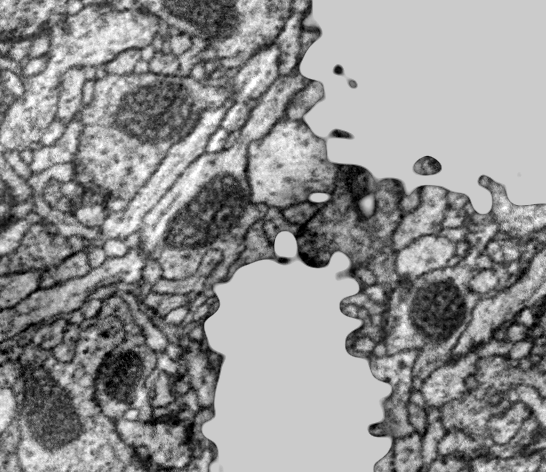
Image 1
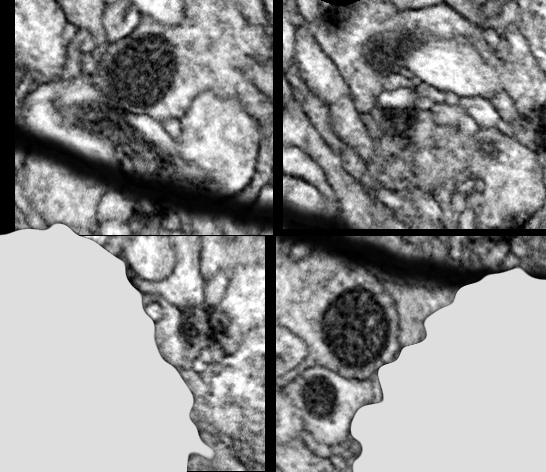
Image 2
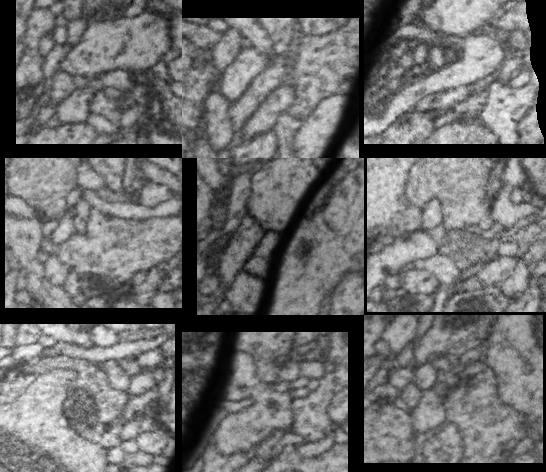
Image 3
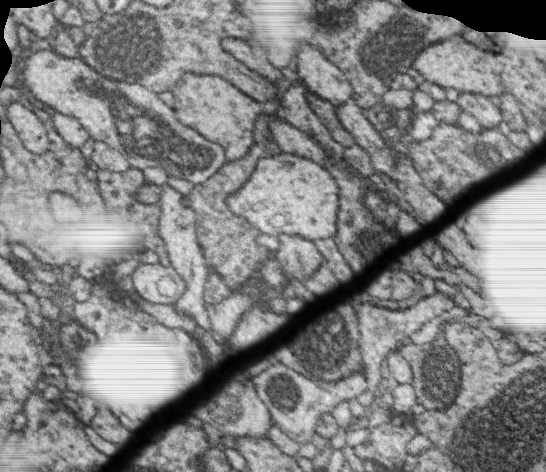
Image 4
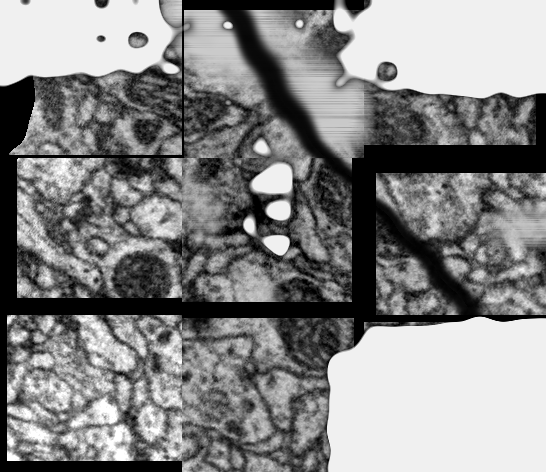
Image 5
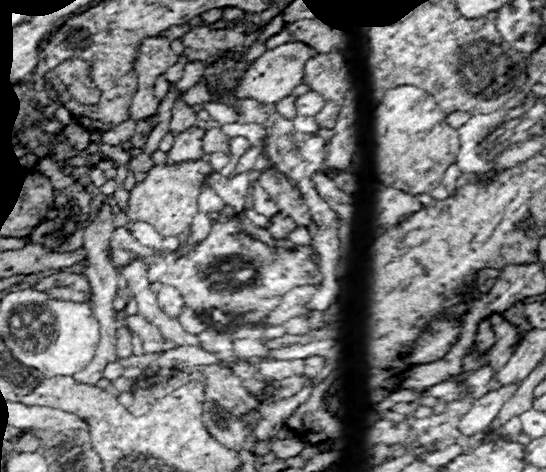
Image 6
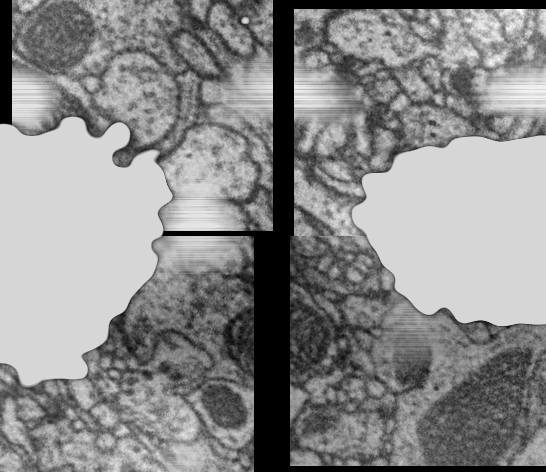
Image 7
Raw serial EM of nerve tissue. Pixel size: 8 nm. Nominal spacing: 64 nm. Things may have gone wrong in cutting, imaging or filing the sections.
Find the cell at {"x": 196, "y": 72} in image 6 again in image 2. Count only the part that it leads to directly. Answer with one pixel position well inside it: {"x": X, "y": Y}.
{"x": 367, "y": 41}

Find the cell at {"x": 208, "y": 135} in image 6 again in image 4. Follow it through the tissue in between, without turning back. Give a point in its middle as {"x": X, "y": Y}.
{"x": 444, "y": 112}

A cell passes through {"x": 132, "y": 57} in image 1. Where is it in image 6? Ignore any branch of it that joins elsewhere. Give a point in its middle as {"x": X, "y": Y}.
{"x": 187, "y": 146}

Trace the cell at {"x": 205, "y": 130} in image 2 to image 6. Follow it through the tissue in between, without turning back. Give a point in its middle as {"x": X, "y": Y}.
{"x": 407, "y": 144}

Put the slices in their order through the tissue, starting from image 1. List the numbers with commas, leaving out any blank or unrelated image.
1, 5, 4, 2, 7, 3, 6

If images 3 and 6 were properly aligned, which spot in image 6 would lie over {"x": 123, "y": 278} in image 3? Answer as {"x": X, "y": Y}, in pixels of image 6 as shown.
{"x": 245, "y": 304}

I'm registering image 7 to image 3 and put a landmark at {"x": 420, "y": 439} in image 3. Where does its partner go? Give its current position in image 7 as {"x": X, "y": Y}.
{"x": 25, "y": 450}

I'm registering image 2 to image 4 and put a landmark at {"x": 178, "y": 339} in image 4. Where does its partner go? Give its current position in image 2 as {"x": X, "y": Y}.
{"x": 169, "y": 314}

